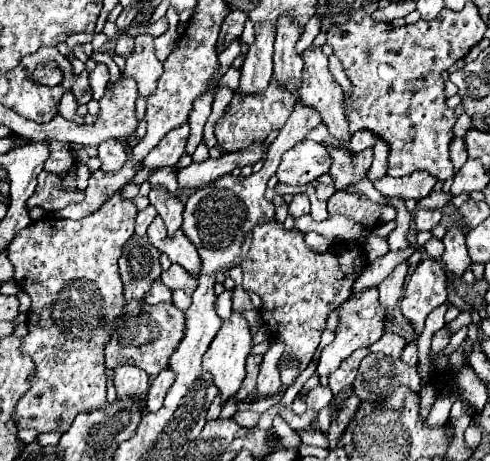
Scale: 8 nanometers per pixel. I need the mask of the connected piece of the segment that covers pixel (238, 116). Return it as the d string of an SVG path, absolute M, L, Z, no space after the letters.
M274 79L270 81L270 87L264 89L262 93L258 93L258 95L240 97L238 93L234 93L230 107L228 107L228 113L216 125L218 145L224 151L240 151L240 149L246 149L254 143L262 143L262 139L266 139L272 131L280 131L284 127L284 123L290 117L294 105L296 105L294 93L286 91Z

